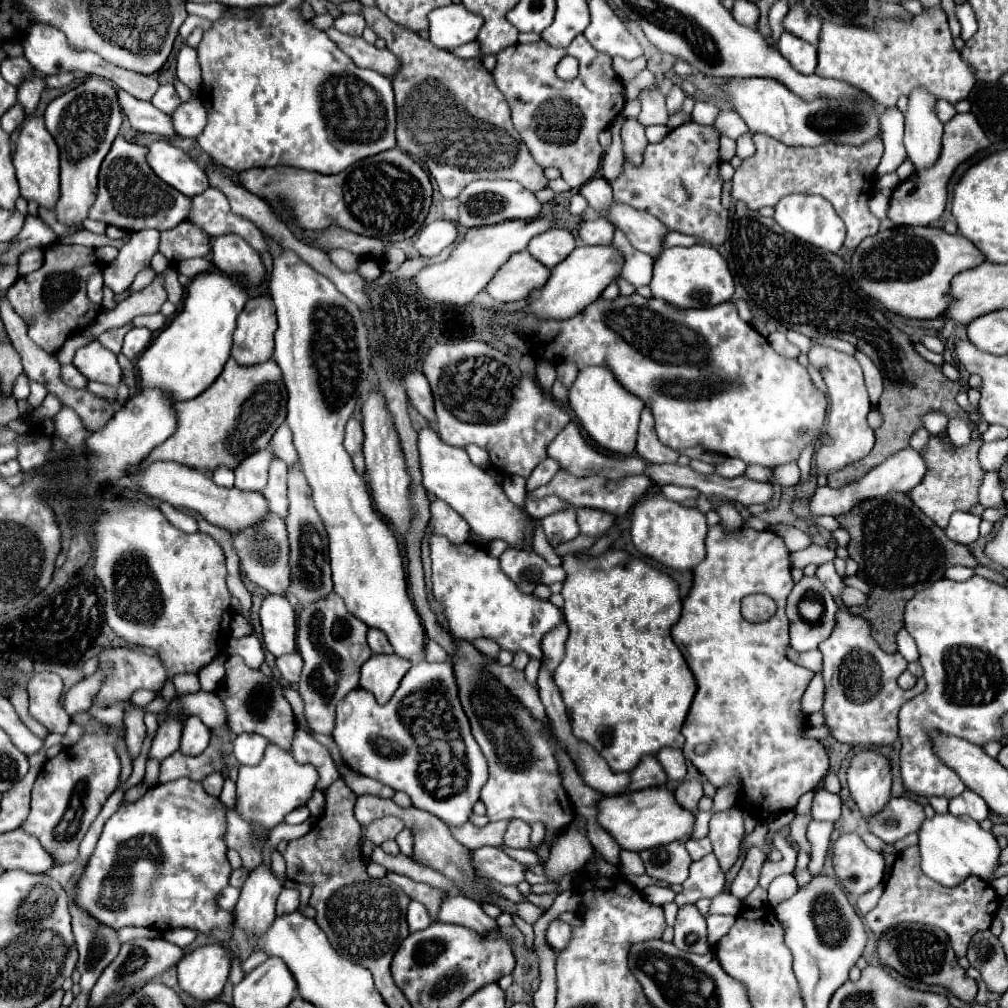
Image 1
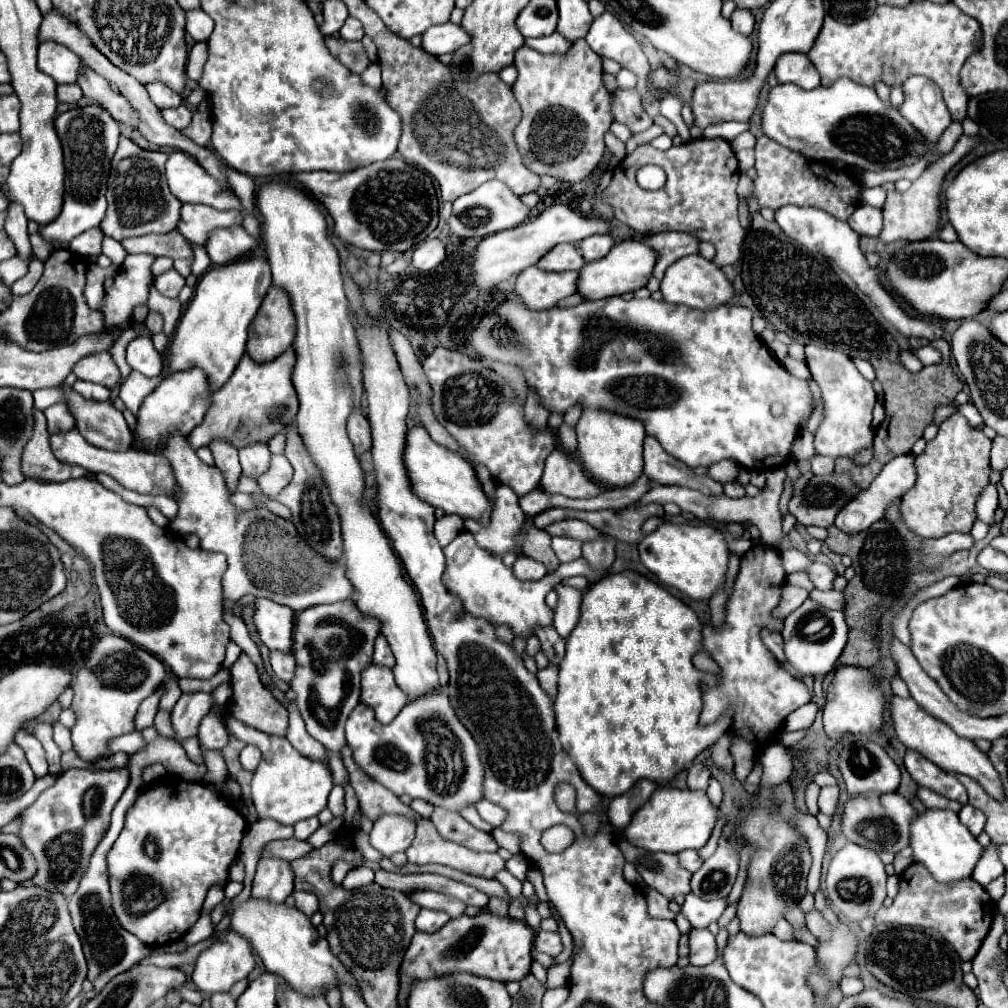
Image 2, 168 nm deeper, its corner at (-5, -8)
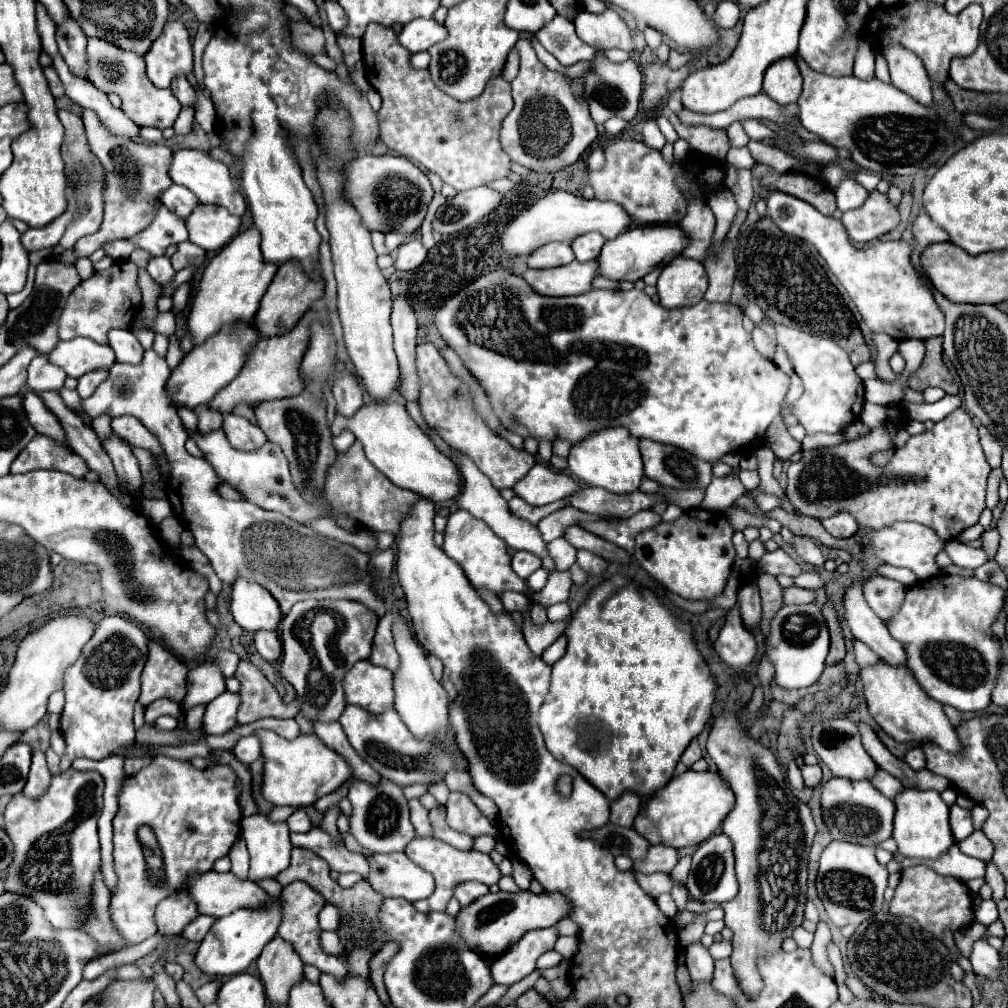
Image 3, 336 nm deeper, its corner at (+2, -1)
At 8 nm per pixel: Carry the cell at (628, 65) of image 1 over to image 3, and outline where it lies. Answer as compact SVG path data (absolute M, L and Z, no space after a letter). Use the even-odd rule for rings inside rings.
M564 16L552 18L550 24L540 28L534 36L562 66L572 66L580 60L594 60L600 54L596 48L580 42L574 32L574 22L564 20Z

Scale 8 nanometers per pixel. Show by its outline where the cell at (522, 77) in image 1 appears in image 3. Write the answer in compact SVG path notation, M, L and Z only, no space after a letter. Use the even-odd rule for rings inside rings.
M518 40L516 50L520 56L520 72L512 80L514 108L504 118L500 142L512 162L526 166L534 172L558 172L574 164L582 152L596 140L596 124L590 116L586 96L576 96L572 78L548 70L536 56L528 40Z

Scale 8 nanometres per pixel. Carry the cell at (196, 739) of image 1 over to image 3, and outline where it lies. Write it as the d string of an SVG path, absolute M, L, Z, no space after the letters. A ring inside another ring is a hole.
M224 692L214 698L204 712L204 734L208 736L222 736L224 732L232 730L236 724L236 710L240 704L240 696L232 692Z

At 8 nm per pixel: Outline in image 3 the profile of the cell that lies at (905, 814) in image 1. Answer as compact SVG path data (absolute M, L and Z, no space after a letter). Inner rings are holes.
M830 778L822 784L822 812L834 840L862 846L878 846L892 836L894 802L872 786L870 780L850 782L846 778Z

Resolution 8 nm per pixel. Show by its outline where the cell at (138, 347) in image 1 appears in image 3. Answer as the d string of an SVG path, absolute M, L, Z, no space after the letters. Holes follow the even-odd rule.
M112 330L108 334L108 344L116 352L116 362L140 364L144 358L144 348L130 330Z

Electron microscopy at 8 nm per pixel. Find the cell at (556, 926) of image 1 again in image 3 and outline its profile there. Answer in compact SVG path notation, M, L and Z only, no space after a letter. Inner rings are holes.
M554 926L526 932L526 936L512 946L506 954L502 954L492 964L492 976L496 984L512 986L514 982L520 982L528 974L536 970L536 960L554 948L554 942L558 938L558 932Z

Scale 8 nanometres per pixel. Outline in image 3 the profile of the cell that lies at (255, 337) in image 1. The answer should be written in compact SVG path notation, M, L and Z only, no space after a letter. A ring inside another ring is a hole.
M288 262L282 264L270 282L266 294L260 300L260 308L254 314L254 328L260 332L262 338L266 336L280 336L284 332L290 332L296 322L304 316L304 312L314 304L314 300L320 298L320 292L324 292L324 280L308 280L304 272L300 272L300 264Z

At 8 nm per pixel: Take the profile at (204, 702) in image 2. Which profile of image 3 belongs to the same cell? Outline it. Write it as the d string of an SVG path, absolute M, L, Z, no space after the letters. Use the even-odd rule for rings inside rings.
M202 662L188 672L182 708L188 712L194 706L210 704L212 698L220 696L224 690L224 676L218 672L218 668L212 662Z

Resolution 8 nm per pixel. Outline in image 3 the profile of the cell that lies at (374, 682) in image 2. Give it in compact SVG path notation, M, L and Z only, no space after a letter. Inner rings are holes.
M368 660L356 662L344 678L346 702L362 706L370 714L382 714L392 706L392 672Z

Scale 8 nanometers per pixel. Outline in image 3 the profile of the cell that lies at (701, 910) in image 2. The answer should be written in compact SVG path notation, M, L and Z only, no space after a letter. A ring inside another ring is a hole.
M708 910L698 912L696 918L694 918L694 922L690 922L690 924L686 926L686 930L678 934L678 938L680 938L680 946L688 946L688 944L692 944L692 942L696 942L696 940L702 938L702 934L704 934L704 926L706 926L706 912L708 912Z

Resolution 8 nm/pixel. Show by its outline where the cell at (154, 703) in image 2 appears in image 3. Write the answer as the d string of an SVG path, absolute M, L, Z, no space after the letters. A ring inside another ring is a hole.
M150 642L148 648L150 654L142 672L142 692L138 702L142 708L158 698L170 698L180 704L186 692L186 664L158 642Z

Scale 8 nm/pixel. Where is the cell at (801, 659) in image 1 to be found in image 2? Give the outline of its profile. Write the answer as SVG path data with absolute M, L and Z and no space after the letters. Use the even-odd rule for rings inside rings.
M763 629L763 631L761 631L761 641L763 641L763 645L765 645L779 661L785 661L785 655L783 655L783 637L781 637L781 633L771 631L771 629Z

